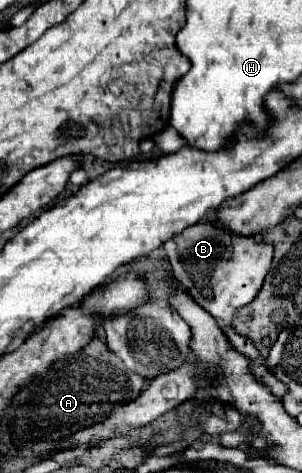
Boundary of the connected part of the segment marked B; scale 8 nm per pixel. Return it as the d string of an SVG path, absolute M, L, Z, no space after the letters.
M216 217L206 219L208 221L196 223L182 231L182 235L164 243L164 251L172 265L172 273L188 289L188 293L200 307L204 307L216 321L222 321L226 325L224 333L228 335L232 347L242 355L250 357L252 361L262 363L258 349L246 337L238 335L230 323L236 309L248 305L258 295L264 277L270 269L274 247L270 243L256 241L254 235L244 237L232 233L230 229L218 227L214 221Z

